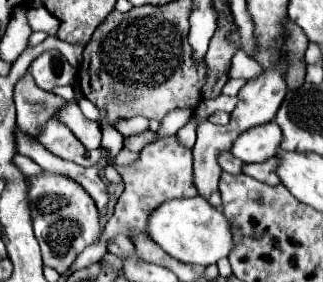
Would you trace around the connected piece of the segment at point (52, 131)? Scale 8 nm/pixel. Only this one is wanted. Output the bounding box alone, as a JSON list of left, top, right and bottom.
[39,119,103,167]

